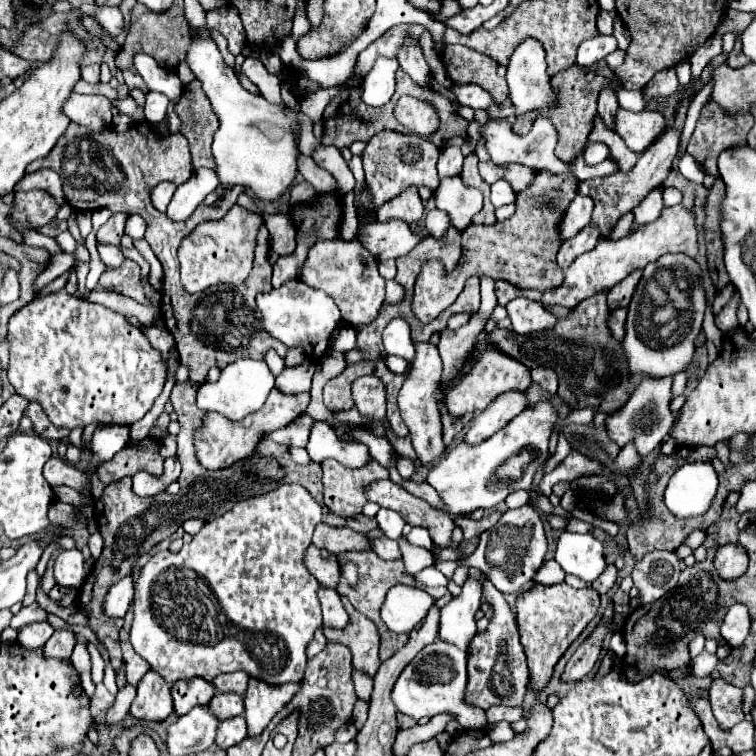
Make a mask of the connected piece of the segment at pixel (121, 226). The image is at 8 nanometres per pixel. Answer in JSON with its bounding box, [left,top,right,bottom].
[97,214,129,244]

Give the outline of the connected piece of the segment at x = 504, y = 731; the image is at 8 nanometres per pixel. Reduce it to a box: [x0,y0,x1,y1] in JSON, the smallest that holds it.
[487,721,516,742]

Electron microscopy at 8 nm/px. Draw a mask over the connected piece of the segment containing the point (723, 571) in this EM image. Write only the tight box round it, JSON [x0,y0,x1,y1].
[715,542,749,580]

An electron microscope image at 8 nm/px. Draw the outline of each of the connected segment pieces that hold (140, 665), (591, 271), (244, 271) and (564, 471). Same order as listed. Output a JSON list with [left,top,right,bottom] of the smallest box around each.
[[121,610,149,686],[541,204,697,308],[179,204,263,292],[539,452,601,496]]

